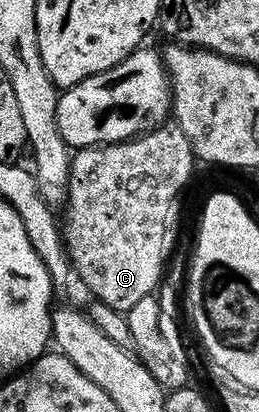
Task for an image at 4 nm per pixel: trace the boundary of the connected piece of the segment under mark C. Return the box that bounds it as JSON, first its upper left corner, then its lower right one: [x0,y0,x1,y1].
[64,122,196,312]

